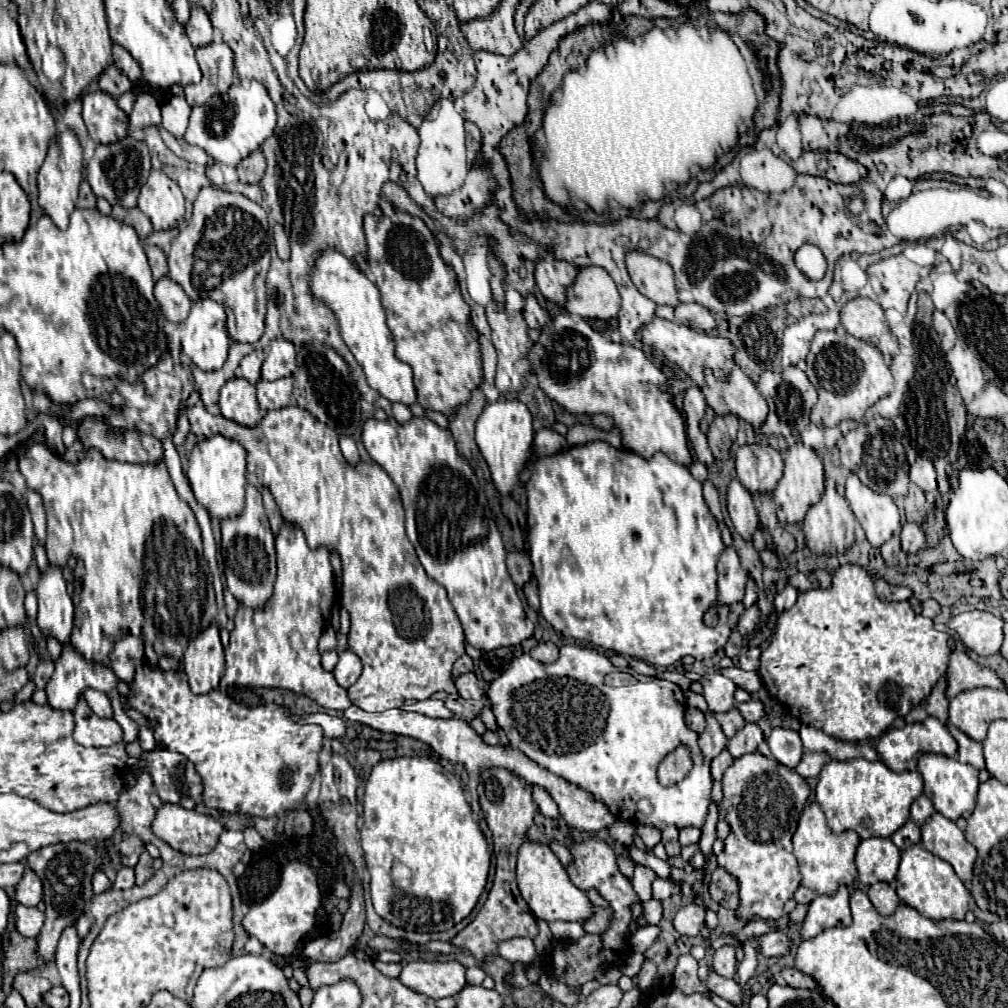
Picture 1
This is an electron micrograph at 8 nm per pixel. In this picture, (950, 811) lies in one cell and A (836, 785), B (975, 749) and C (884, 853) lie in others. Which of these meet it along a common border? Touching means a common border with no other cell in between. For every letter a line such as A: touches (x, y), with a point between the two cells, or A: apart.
A: touches (921, 778)
B: touches (966, 763)
C: apart

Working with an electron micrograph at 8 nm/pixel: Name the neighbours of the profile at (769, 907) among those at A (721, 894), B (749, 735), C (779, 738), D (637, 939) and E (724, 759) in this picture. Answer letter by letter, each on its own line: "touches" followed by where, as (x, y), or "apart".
A: touches (736, 881)
B: touches (745, 754)
C: touches (781, 763)
D: apart
E: touches (727, 768)

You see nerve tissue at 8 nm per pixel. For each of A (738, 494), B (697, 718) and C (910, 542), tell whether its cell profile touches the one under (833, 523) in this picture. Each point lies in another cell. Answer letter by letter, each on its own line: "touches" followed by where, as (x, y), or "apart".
A: apart
B: apart
C: apart

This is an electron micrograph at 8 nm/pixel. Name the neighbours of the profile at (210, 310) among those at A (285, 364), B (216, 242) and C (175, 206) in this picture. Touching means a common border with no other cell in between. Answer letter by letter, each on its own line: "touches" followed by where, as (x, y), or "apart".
A: apart
B: touches (224, 311)
C: apart

